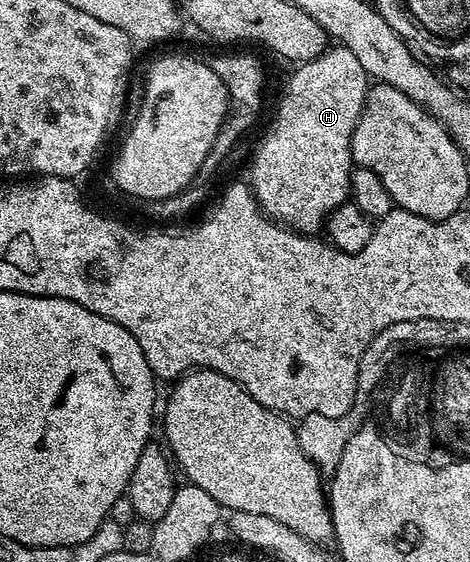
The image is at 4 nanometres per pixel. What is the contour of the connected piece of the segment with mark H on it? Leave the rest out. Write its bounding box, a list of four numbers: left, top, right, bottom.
[251,47,371,235]

